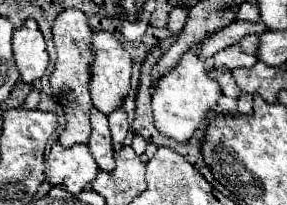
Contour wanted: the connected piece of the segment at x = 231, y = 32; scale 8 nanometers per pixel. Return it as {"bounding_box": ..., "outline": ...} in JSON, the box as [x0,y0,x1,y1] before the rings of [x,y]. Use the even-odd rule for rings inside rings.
{"bounding_box":[200,19,268,57],"outline":[[[236,19],[228,27],[224,27],[218,33],[206,37],[200,45],[200,55],[202,57],[214,57],[214,53],[238,43],[242,37],[252,35],[252,33],[260,35],[264,31],[268,31],[268,29],[264,27],[264,23],[260,23],[260,19],[258,21],[240,21],[240,19]]]}

